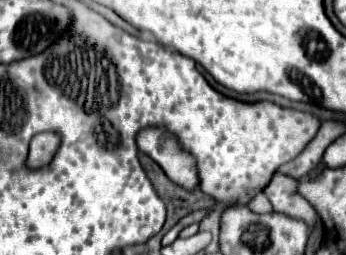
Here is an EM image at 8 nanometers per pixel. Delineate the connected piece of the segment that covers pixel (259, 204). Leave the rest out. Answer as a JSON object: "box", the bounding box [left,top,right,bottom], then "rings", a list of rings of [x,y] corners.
{"box":[248,193,272,213],"rings":[[[258,193],[258,195],[248,203],[248,209],[250,209],[250,211],[256,211],[256,213],[272,213],[270,201],[264,197],[264,193]]]}

